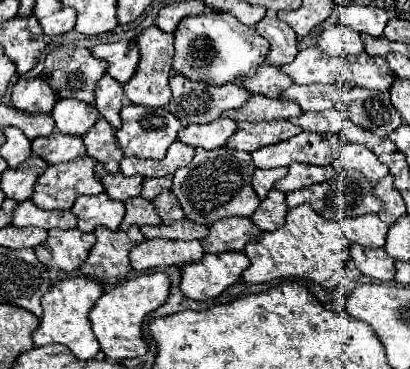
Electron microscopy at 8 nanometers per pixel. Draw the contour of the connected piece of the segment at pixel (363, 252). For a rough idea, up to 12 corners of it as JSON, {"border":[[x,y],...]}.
{"border":[[352,245],[358,271],[394,279],[394,259],[382,247]]}

